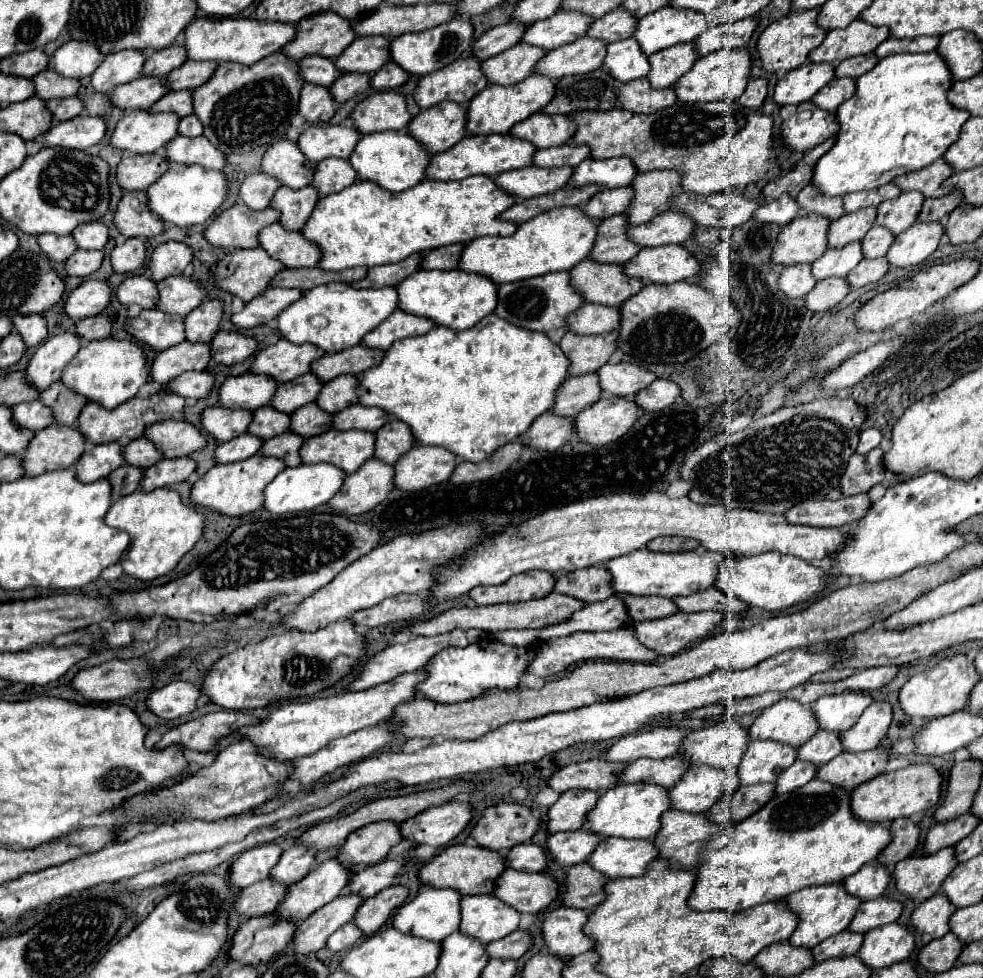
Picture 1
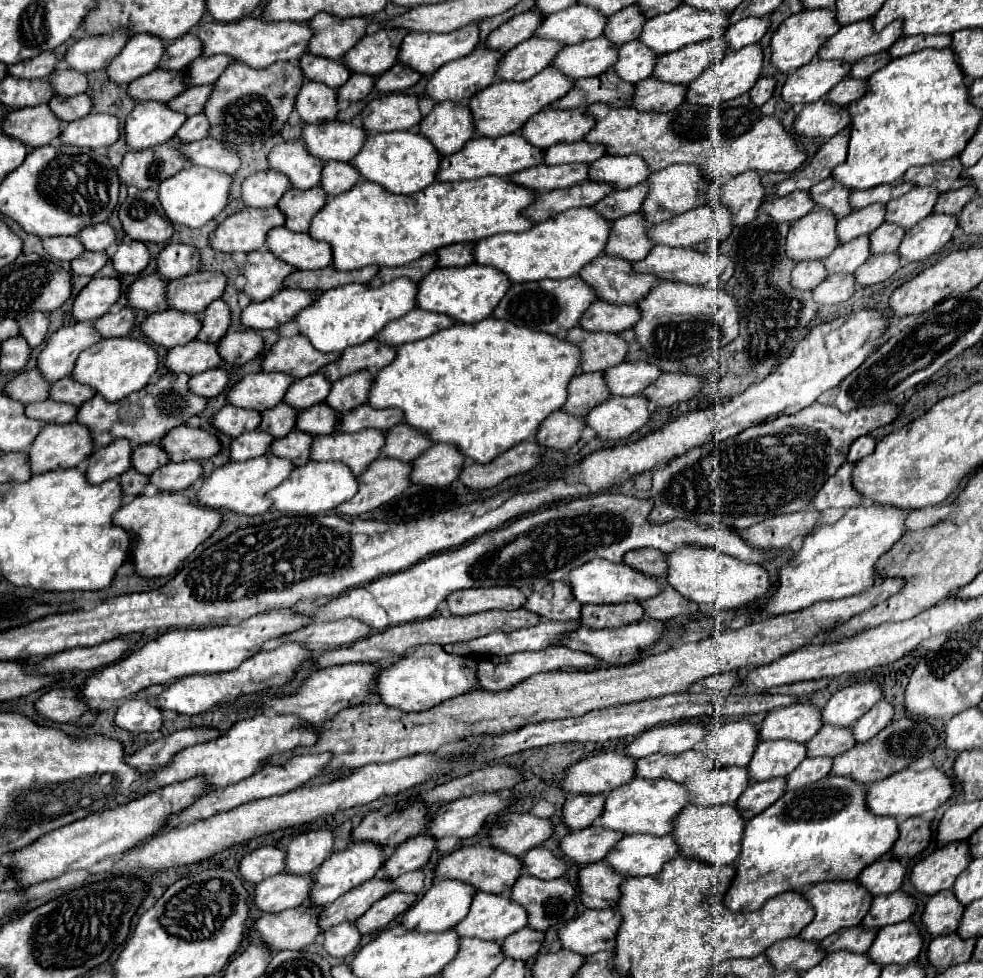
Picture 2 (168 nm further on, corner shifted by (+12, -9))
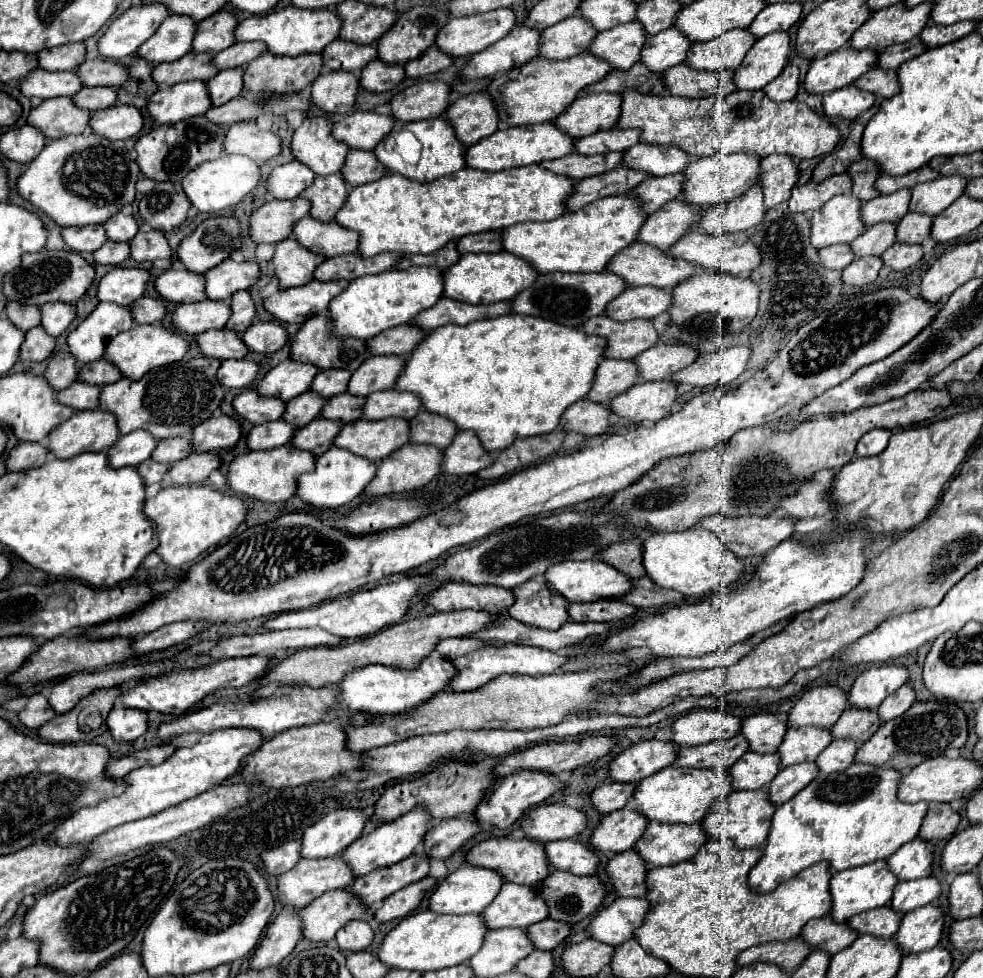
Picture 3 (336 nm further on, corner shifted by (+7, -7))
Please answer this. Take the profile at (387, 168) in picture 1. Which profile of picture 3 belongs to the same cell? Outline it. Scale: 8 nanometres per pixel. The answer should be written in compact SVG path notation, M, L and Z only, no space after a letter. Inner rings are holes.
M443 118L395 124L395 128L377 144L373 154L385 166L387 172L401 174L419 184L433 182L441 176L449 176L465 168L463 144L455 138L453 128Z

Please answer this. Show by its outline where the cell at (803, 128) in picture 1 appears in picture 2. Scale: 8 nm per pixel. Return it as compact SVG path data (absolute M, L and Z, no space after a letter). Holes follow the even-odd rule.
M828 100L806 104L794 122L796 134L810 138L832 138L850 124L848 106L838 106Z

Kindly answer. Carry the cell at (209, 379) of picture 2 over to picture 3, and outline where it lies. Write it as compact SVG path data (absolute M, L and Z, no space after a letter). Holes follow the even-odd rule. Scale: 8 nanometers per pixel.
M223 360L217 380L225 388L247 388L255 380L257 368L251 360Z

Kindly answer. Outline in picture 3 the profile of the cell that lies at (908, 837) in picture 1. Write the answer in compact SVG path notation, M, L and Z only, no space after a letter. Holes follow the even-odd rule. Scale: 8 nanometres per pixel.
M931 804L921 830L919 830L919 838L927 840L927 842L937 842L943 838L949 838L955 828L959 824L959 814L955 810L949 808L949 804Z

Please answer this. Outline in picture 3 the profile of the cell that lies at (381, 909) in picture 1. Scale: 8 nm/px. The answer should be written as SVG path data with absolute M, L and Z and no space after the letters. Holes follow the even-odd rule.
M427 876L407 888L401 888L399 892L395 892L391 898L387 898L375 912L375 922L383 924L383 922L391 922L391 920L397 920L397 918L403 918L407 916L409 912L413 912L419 902L423 900L423 896L427 892L431 892L435 888L437 880Z

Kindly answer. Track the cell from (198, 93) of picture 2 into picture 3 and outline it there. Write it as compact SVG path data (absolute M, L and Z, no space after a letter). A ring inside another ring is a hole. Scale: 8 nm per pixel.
M233 68L233 70L223 70L215 78L207 82L211 106L225 104L231 98L237 98L243 88L243 68Z

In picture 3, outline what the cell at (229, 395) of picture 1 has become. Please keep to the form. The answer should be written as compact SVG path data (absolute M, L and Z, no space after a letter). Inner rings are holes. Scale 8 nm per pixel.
M285 360L283 364L275 366L265 374L265 378L257 386L257 394L289 402L309 390L315 374L317 374L317 368L311 364Z

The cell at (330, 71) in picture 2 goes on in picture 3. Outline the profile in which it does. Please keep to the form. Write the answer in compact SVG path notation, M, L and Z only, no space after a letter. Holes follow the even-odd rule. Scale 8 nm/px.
M333 40L321 52L325 70L347 70L359 74L371 60L377 58L377 50L373 46L361 46L353 42Z

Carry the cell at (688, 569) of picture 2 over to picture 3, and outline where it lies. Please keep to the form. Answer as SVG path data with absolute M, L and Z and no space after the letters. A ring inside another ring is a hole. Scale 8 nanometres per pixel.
M699 526L683 532L651 534L643 546L643 566L647 568L647 576L651 576L661 588L677 590L689 598L715 594L735 584L745 574L743 562L713 532Z

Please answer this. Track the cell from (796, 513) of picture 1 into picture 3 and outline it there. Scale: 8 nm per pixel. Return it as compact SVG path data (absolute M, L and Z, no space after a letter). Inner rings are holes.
M709 516L705 517L705 520L701 520L701 526L719 536L719 540L723 544L727 544L727 548L731 552L735 552L739 558L765 556L767 552L771 552L771 548L775 548L783 540L791 538L793 532L795 532L795 522L787 516L783 516L783 518L779 518L779 516L767 516L767 518L757 518L757 516L741 516L741 518Z

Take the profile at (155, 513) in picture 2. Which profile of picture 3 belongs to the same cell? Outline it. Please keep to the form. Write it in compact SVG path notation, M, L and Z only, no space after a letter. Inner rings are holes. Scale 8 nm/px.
M195 484L163 488L155 498L145 500L143 512L149 520L157 524L159 546L155 552L167 566L181 568L185 564L191 564L207 548L221 546L231 536L231 532L243 522L247 508L237 496L227 496L211 490L205 484Z

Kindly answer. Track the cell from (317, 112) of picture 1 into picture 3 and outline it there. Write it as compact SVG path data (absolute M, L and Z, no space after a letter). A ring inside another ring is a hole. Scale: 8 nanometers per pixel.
M327 72L311 84L311 102L325 114L347 114L353 110L359 82L351 72Z

